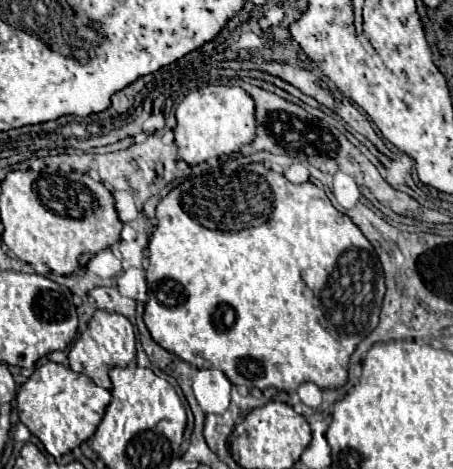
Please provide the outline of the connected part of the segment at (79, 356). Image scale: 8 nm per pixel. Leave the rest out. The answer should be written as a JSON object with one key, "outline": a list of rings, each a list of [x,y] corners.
{"outline":[[[96,311],[88,323],[88,329],[80,335],[80,339],[74,343],[74,347],[68,353],[70,369],[76,373],[88,375],[96,385],[100,385],[104,389],[112,389],[108,371],[112,367],[126,367],[134,359],[136,359],[134,327],[124,315],[110,313],[110,311]]]}

